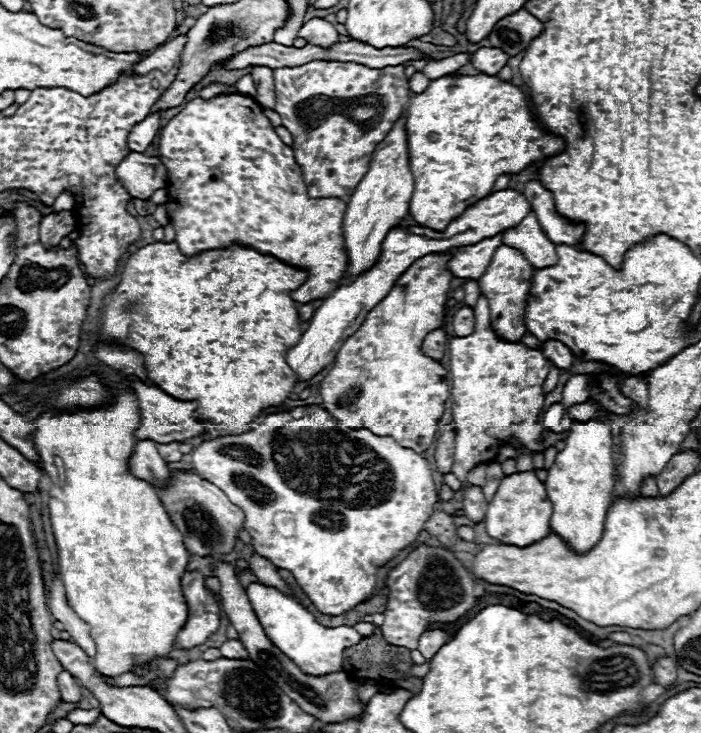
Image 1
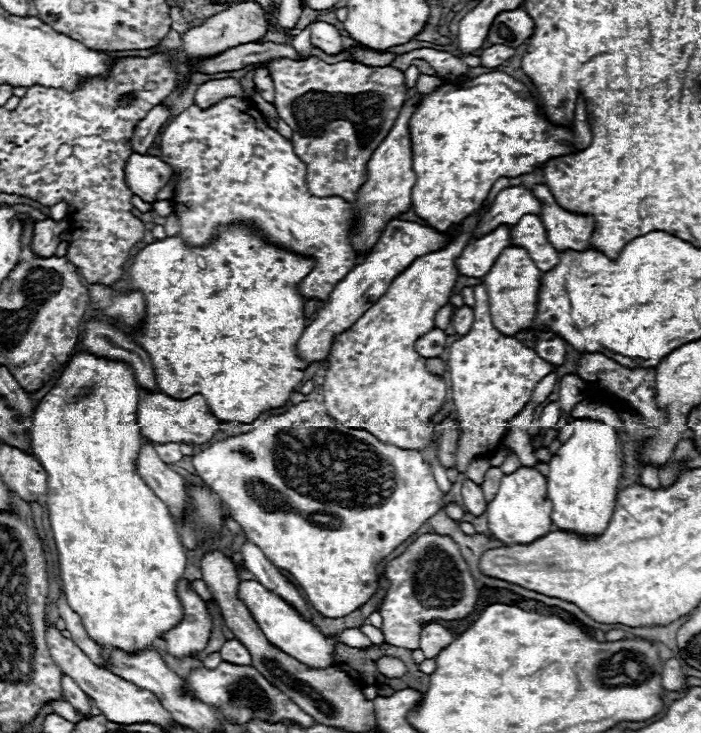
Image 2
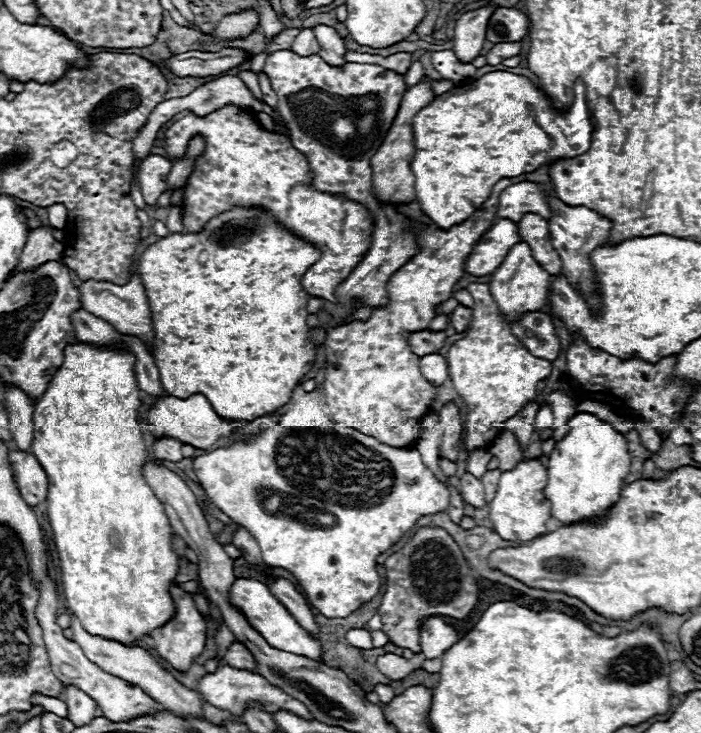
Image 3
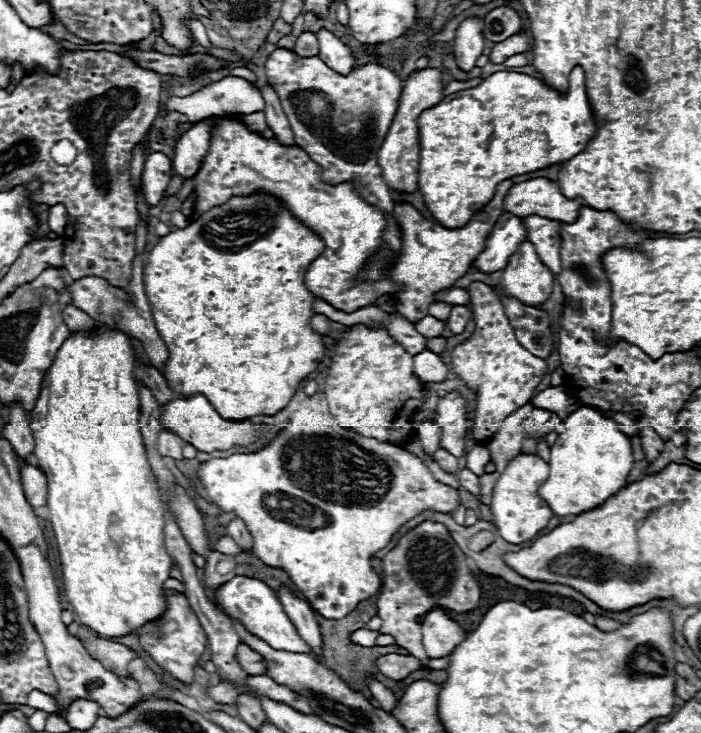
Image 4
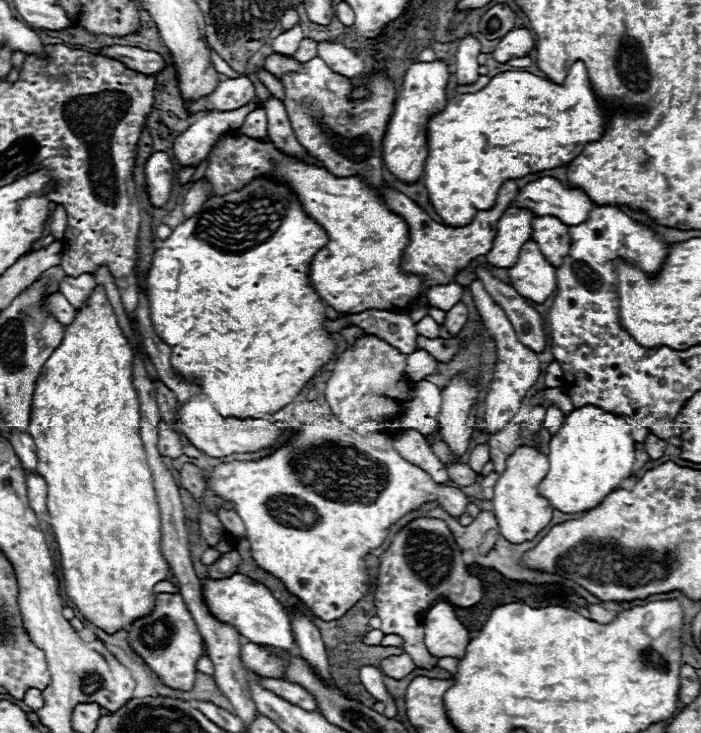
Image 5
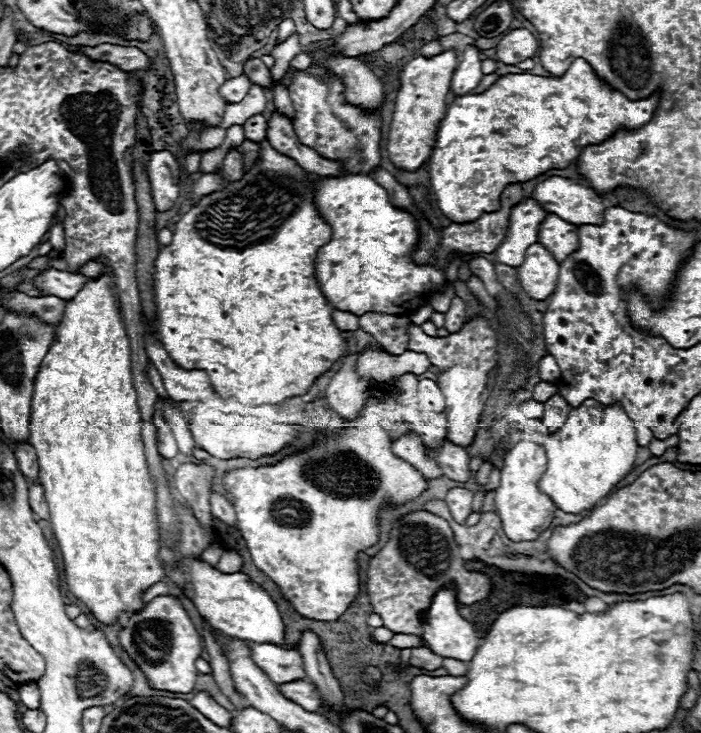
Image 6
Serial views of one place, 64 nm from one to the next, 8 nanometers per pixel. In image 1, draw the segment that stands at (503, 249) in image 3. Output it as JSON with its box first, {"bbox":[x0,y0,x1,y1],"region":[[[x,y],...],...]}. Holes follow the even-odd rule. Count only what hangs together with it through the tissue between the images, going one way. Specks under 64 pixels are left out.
{"bbox":[446,234,502,280],"region":[[[502,234],[484,238],[472,246],[460,246],[452,252],[452,258],[446,266],[456,278],[478,280],[486,272],[492,254],[498,246],[502,246]]]}

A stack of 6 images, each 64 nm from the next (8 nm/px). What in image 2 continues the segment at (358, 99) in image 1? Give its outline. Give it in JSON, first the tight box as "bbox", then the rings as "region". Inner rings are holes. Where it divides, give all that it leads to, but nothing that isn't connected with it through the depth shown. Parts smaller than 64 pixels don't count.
{"bbox":[266,56,410,202],"region":[[[312,56],[300,62],[294,60],[278,60],[266,64],[270,70],[274,88],[276,88],[276,112],[278,116],[292,128],[292,146],[298,158],[306,162],[306,182],[308,190],[314,196],[340,196],[346,202],[354,202],[360,186],[368,176],[368,160],[378,148],[378,144],[386,138],[394,120],[398,118],[406,98],[410,96],[410,88],[406,86],[404,72],[392,66],[372,68],[360,62],[336,62],[326,64],[324,60]]]}

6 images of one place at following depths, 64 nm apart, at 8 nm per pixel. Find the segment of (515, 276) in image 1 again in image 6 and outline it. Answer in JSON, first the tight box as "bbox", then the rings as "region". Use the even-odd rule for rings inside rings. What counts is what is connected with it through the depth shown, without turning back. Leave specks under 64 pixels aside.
{"bbox":[518,244,558,300],"region":[[[530,244],[524,252],[524,262],[518,266],[518,280],[524,292],[534,300],[546,300],[556,290],[558,266],[544,246]]]}

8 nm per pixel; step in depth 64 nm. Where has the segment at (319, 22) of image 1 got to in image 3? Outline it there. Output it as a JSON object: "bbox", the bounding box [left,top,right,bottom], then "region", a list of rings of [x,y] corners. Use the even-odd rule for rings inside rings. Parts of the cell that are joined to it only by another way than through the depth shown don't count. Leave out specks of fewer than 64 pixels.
{"bbox":[312,24,346,66],"region":[[[318,24],[312,30],[314,30],[316,42],[320,44],[320,52],[318,54],[326,62],[330,62],[330,66],[344,64],[346,60],[342,56],[346,52],[346,46],[344,46],[344,40],[340,38],[340,34],[332,26],[326,26],[326,24]]]}

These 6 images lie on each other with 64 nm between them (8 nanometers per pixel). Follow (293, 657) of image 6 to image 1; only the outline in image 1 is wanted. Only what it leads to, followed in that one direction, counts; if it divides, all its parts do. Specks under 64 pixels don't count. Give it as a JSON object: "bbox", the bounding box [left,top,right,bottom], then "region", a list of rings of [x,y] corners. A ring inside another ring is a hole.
{"bbox":[220,640,248,658],"region":[[[226,640],[220,646],[220,654],[224,658],[248,658],[248,650],[240,640]]]}

